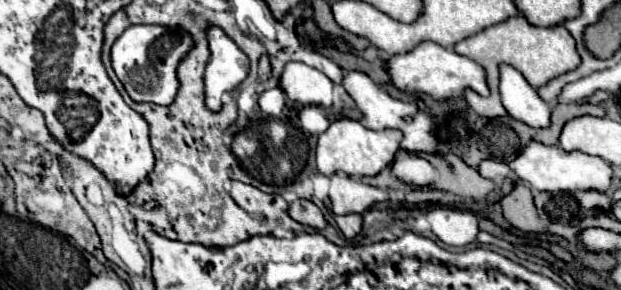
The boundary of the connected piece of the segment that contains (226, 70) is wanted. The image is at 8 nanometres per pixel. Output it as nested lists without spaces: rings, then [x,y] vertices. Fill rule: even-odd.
[[[208,26],[206,38],[210,50],[210,60],[204,72],[206,106],[216,112],[224,94],[248,76],[248,56],[218,26]]]

